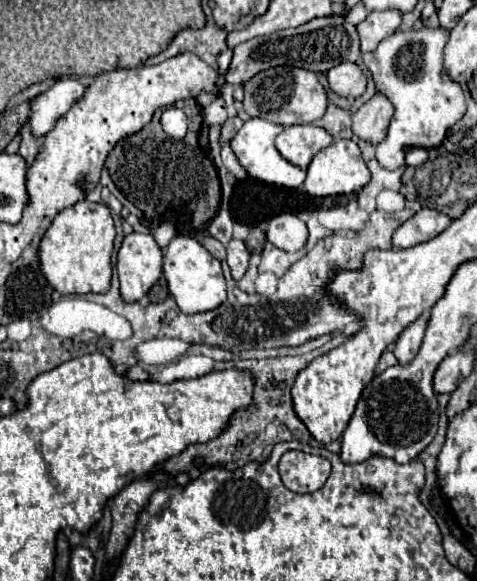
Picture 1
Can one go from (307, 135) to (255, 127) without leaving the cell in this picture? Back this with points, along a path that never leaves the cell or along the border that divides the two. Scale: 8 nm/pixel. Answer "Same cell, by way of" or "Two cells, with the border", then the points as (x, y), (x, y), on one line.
Two cells, with the border (285, 127), (284, 131), (275, 139), (278, 152), (286, 160), (292, 162), (292, 164), (307, 169)

